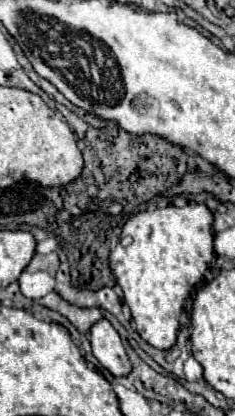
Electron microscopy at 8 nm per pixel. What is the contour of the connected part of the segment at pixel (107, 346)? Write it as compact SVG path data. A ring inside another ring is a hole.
M102 319L90 329L92 353L100 361L100 365L110 371L114 377L124 377L132 371L132 363L126 355L126 349L120 341L118 331L110 325L110 321Z

